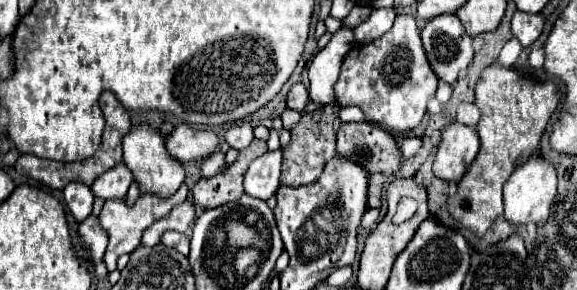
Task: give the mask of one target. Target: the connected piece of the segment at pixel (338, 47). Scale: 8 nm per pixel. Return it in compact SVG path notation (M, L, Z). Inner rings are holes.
M343 26L339 32L333 34L331 42L313 58L309 66L309 96L315 104L333 104L335 94L333 86L341 68L343 58L355 44L353 28Z

